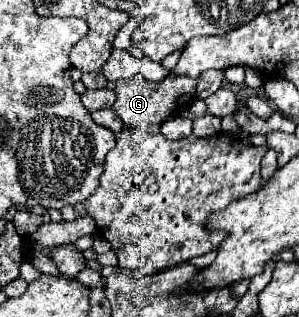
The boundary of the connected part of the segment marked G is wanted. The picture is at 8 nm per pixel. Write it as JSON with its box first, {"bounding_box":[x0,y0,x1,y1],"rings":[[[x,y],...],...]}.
{"bounding_box":[112,74,198,128],"rings":[[[136,74],[134,78],[116,82],[114,92],[116,92],[118,100],[112,108],[124,120],[126,126],[136,126],[136,128],[146,128],[150,124],[160,126],[166,118],[170,118],[172,114],[178,114],[180,110],[184,110],[188,106],[190,100],[194,100],[196,84],[198,84],[198,78],[182,78],[182,76],[168,74],[166,78],[162,78],[158,82],[150,82],[142,74]]]}

